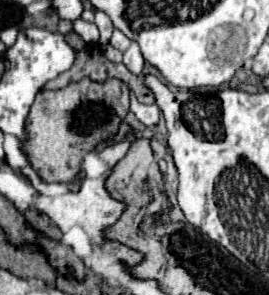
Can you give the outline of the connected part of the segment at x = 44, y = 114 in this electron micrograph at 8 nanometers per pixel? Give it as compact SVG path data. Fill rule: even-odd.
M82 78L62 90L38 92L26 118L28 138L22 142L22 152L42 180L68 184L78 176L82 158L116 134L128 110L128 86L116 78L108 78L104 82Z

